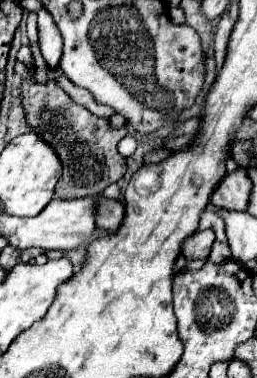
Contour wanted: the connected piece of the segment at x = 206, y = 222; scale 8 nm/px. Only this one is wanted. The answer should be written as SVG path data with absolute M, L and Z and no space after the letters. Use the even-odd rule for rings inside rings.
M205 212L203 218L201 218L201 226L199 230L205 230L205 228L213 228L215 234L217 234L217 240L227 244L227 236L225 236L225 222L223 218L217 214L217 212Z

